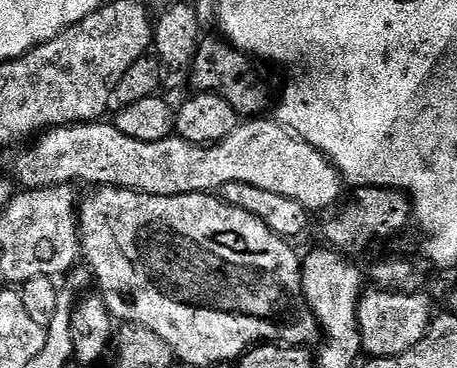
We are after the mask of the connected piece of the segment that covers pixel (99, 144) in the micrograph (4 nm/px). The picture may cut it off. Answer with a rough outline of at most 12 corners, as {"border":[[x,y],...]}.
{"border":[[109,121],[54,128],[18,161],[25,189],[148,195],[246,183],[311,213],[343,176],[280,122],[208,147]]}

